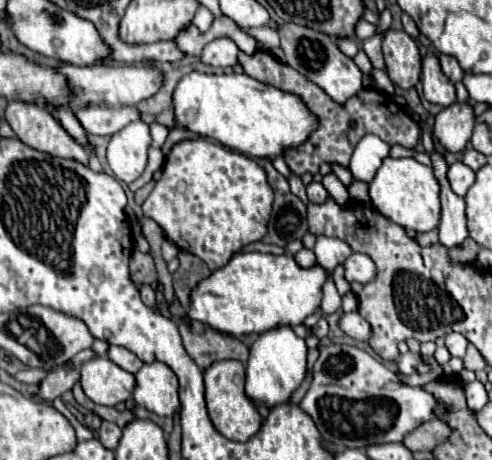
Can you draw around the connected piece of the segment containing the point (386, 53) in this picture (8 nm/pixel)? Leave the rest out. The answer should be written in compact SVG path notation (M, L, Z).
M387 30L383 36L383 58L387 74L399 88L407 90L419 82L421 54L415 40L403 30Z

